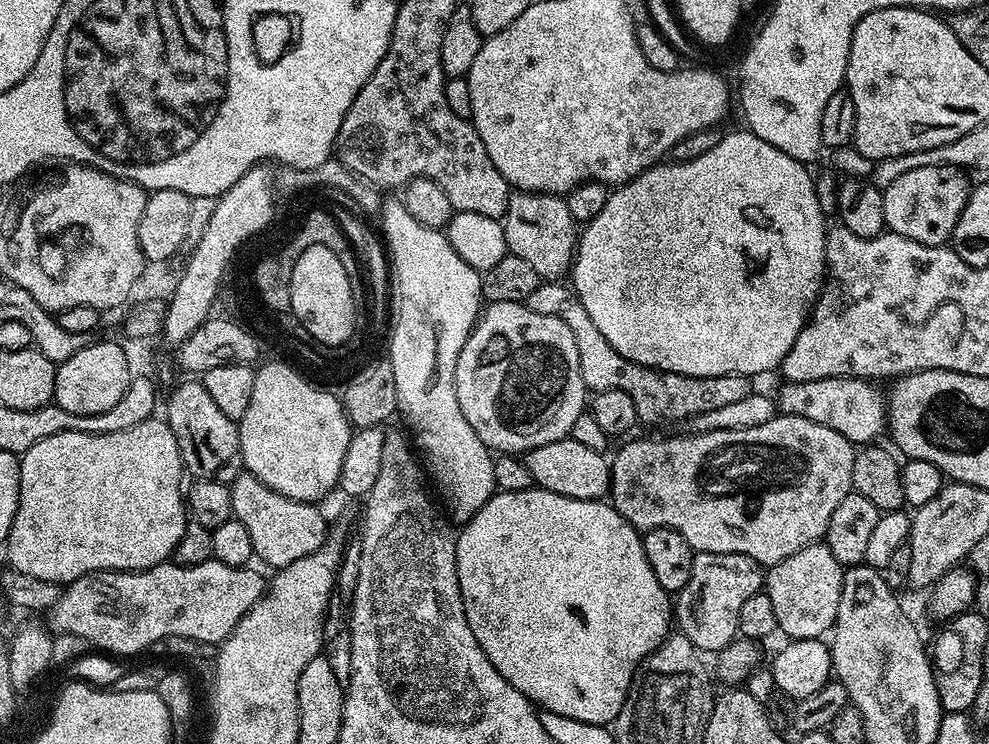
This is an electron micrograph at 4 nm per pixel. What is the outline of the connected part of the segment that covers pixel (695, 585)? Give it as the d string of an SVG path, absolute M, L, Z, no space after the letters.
M697 552L692 557L690 582L674 600L674 620L679 631L701 653L719 654L738 636L738 614L742 605L761 591L766 579L765 569L746 554L714 554Z

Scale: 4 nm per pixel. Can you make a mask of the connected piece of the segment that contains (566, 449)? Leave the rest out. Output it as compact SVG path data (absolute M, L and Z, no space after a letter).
M571 438L546 442L546 446L531 448L528 452L523 453L522 459L526 470L530 470L530 478L535 487L545 488L554 494L562 494L566 498L599 500L607 497L612 487L612 470L605 453L589 450L588 447L582 446L582 442L574 442Z

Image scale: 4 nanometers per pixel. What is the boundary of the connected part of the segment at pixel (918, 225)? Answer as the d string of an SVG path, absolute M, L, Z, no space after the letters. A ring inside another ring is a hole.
M930 165L912 169L894 178L890 186L882 189L884 194L884 223L887 231L898 234L902 238L910 238L914 242L922 242L926 246L944 246L952 239L952 231L968 201L970 183L961 169L954 165Z

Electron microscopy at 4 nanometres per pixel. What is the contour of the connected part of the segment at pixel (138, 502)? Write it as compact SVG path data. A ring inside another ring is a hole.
M153 418L153 419L150 419L150 420L147 420L147 421L146 421L146 422L138 422L138 426L130 426L130 430L114 430L114 431L113 431L113 432L111 432L111 433L110 433L110 434L86 434L86 433L85 433L85 432L59 432L59 433L58 433L58 434L50 434L50 438L42 438L42 442L34 442L34 446L30 446L30 450L26 450L26 451L25 451L25 452L23 452L23 453L22 453L22 455L21 455L21 456L20 456L20 457L19 457L19 461L20 461L20 501L19 501L19 502L18 502L18 510L17 510L17 511L16 511L16 513L15 513L15 514L14 514L14 522L13 522L13 523L12 523L12 529L11 529L11 530L10 530L10 534L9 534L9 535L8 535L8 538L7 538L7 541L6 541L6 547L8 547L8 560L9 560L9 562L10 562L10 563L12 563L12 564L9 564L9 565L11 565L11 567L12 567L12 568L13 568L13 569L15 569L15 571L18 571L18 572L21 572L21 573L22 573L22 574L30 574L30 576L31 576L31 577L35 577L35 578L38 578L38 579L41 579L41 580L42 580L42 581L44 581L44 582L50 582L50 583L54 583L54 584L57 584L57 585L59 585L59 586L67 586L67 585L69 585L69 584L71 584L71 583L72 583L72 581L73 581L73 580L77 580L77 579L78 579L78 578L82 578L82 577L83 577L83 576L87 576L87 575L88 575L88 573L89 573L89 572L142 572L142 571L144 571L144 569L145 569L145 568L153 568L153 567L154 567L154 566L158 566L158 565L159 565L159 564L163 564L163 563L165 563L165 561L167 561L167 560L168 560L168 559L169 559L169 557L171 557L171 555L172 555L172 551L173 551L173 550L174 550L174 546L178 546L178 538L182 538L182 534L183 534L183 533L184 533L184 525L185 525L185 523L186 523L186 496L185 496L185 493L184 493L184 492L183 492L183 491L182 491L182 484L181 484L181 488L180 488L180 472L181 472L181 473L183 473L183 472L184 472L184 471L185 471L185 466L184 466L184 464L183 464L183 463L182 463L182 461L180 461L180 451L179 451L179 450L178 450L178 442L177 442L177 441L176 441L176 439L175 439L175 438L174 438L174 434L173 434L173 433L172 433L172 431L171 431L171 430L170 430L170 426L169 426L169 425L168 425L168 422L167 422L167 419L164 419L164 418Z

